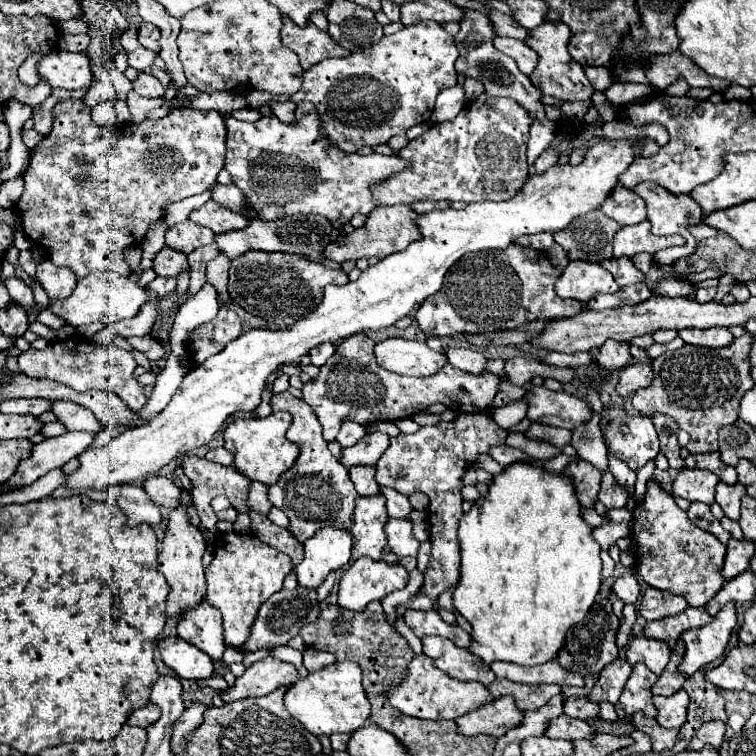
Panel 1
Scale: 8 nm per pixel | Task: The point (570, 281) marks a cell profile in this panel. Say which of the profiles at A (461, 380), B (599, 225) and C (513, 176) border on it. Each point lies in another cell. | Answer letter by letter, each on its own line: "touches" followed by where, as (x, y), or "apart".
A: apart
B: touches (585, 260)
C: apart

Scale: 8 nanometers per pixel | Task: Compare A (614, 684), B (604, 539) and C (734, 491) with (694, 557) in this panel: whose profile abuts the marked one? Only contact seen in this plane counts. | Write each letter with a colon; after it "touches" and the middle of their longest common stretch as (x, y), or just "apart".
A: apart
B: touches (632, 525)
C: apart

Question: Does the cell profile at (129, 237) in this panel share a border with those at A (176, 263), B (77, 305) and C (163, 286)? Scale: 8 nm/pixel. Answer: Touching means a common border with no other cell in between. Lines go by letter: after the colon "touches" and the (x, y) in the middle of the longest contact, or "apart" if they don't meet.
A: apart
B: touches (105, 270)
C: apart

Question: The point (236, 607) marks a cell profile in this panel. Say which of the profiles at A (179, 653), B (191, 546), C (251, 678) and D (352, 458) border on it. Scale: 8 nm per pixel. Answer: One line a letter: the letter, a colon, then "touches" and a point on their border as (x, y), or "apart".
A: apart
B: touches (206, 582)
C: apart
D: apart

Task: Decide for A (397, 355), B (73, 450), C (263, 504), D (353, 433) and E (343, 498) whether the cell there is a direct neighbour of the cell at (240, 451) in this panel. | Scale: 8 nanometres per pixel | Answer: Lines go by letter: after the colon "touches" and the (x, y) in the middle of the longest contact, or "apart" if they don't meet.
A: apart
B: apart
C: touches (261, 482)
D: apart
E: touches (290, 441)

